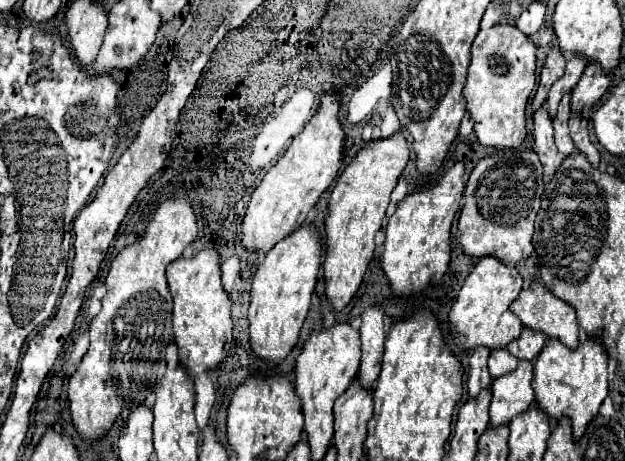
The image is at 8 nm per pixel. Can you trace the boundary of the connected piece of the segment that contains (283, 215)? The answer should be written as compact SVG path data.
M330 90L322 96L320 108L306 128L292 140L290 148L266 172L260 186L252 192L242 222L242 244L246 248L268 252L268 248L304 224L310 208L332 184L342 166L344 138L346 132L340 124L340 96Z

